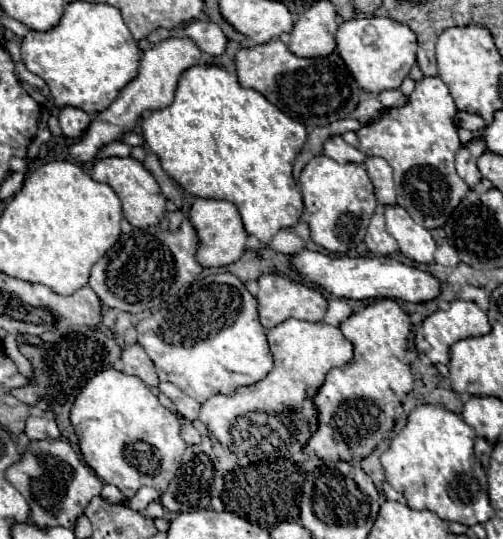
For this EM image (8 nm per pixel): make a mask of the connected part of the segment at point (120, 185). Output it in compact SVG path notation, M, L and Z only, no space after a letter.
M101 158L95 162L95 166L91 170L91 178L97 182L109 184L117 192L117 196L123 204L123 216L129 220L131 226L137 226L137 228L155 226L165 216L165 196L161 194L159 184L151 176L151 172L139 160L135 160L135 158Z

